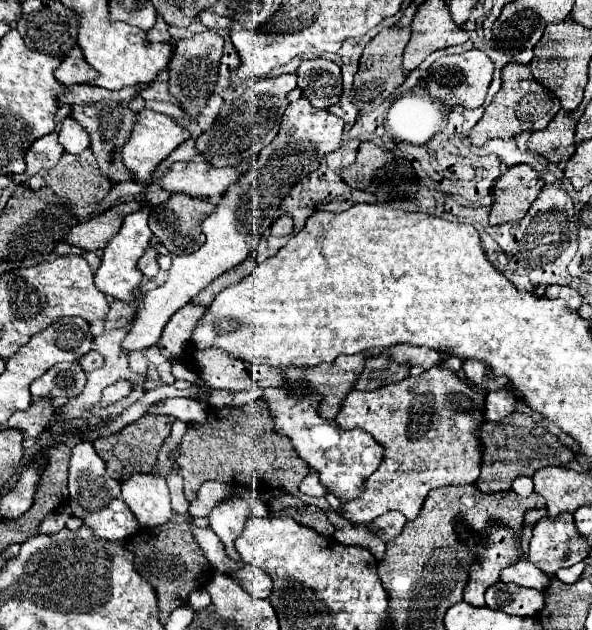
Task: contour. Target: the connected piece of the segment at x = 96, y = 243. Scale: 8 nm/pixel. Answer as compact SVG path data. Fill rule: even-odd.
M124 202L118 206L112 206L110 210L92 216L86 222L78 222L66 236L66 242L72 246L78 246L82 250L102 250L106 242L120 230L122 220L126 214L136 212L146 202Z

